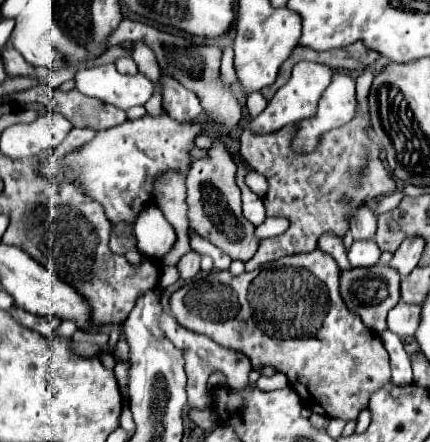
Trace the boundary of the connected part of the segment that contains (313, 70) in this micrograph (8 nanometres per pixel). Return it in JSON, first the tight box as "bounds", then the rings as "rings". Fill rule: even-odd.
{"bounds":[241,62,331,134],"rings":[[[299,62],[291,72],[289,82],[275,92],[275,96],[271,98],[267,108],[257,118],[245,120],[241,124],[241,128],[251,130],[253,134],[269,134],[269,132],[275,132],[275,130],[279,130],[283,126],[295,124],[295,122],[299,122],[303,118],[309,118],[311,114],[315,114],[315,106],[319,102],[319,96],[329,86],[329,82],[331,82],[331,68],[329,66],[315,64],[315,62]]]}

